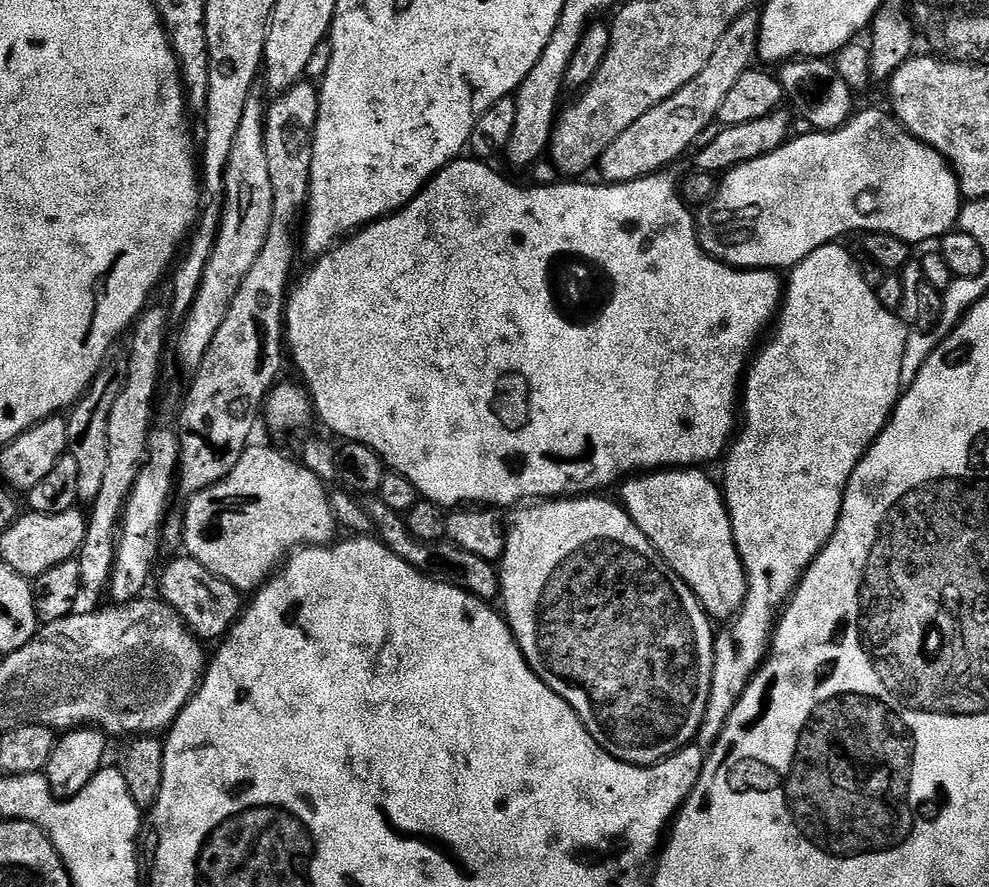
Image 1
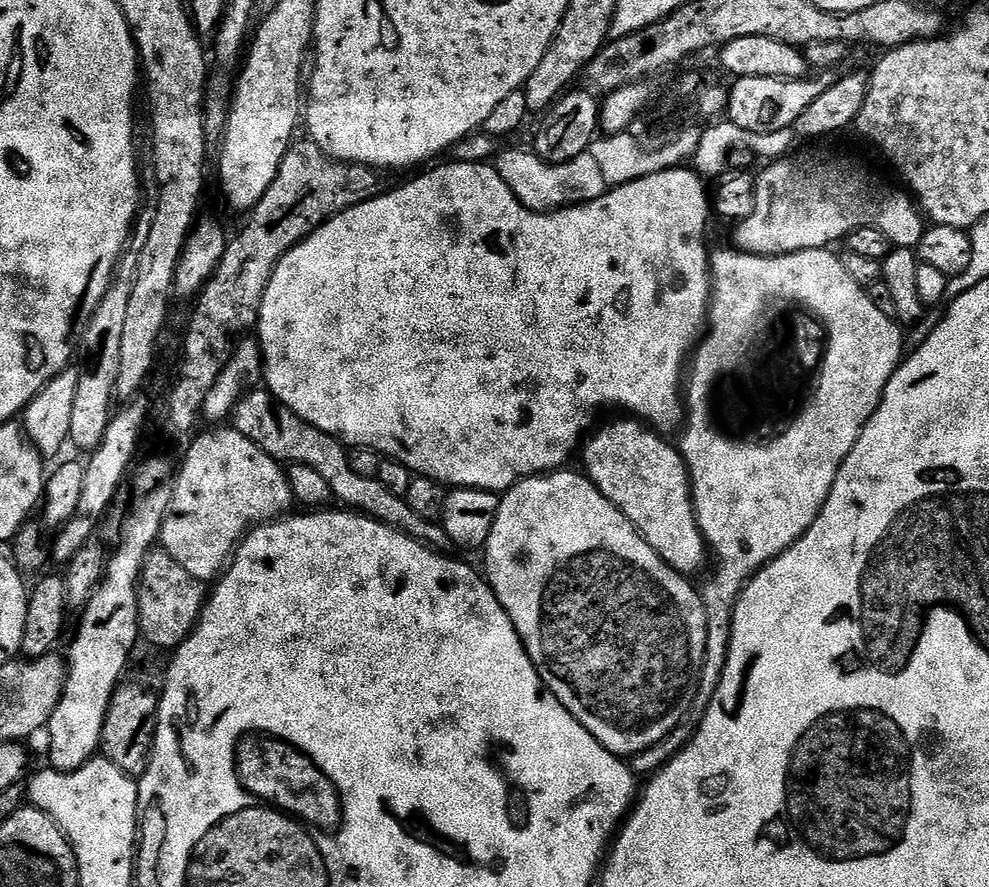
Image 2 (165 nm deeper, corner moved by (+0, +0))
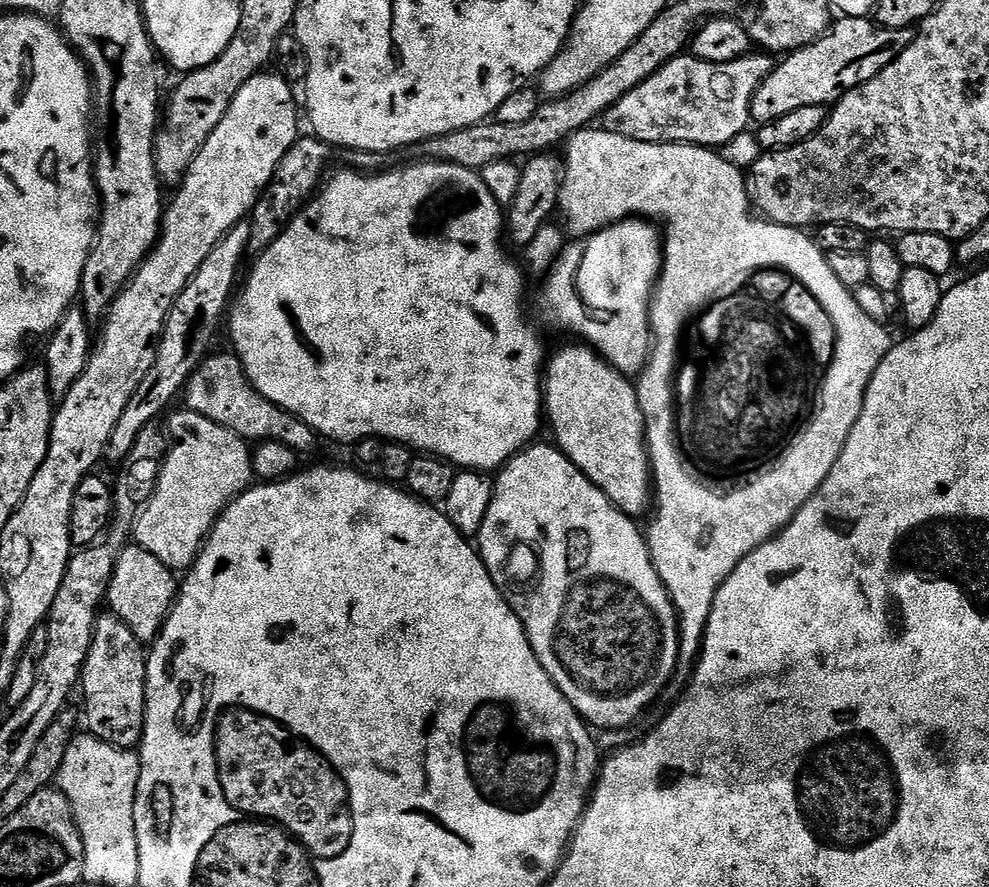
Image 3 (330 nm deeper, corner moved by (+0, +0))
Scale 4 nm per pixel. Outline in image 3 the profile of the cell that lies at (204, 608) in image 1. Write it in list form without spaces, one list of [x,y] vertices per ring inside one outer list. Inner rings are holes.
[[[132,542],[118,554],[114,574],[108,583],[106,604],[114,615],[122,618],[126,626],[130,626],[134,638],[138,638],[141,644],[148,646],[159,636],[164,619],[172,612],[177,591],[177,573],[162,562],[158,562],[158,558],[150,554],[150,550]]]

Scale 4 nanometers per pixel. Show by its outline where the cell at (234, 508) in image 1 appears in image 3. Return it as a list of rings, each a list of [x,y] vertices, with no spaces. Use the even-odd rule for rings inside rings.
[[[175,412],[166,423],[172,445],[160,468],[154,494],[137,515],[134,540],[150,550],[158,562],[180,574],[192,567],[217,518],[236,497],[253,487],[254,477],[249,441],[210,422],[210,418],[202,418],[202,414]]]

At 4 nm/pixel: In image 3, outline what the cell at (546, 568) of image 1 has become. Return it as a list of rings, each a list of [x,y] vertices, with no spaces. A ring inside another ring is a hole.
[[[540,443],[525,448],[499,469],[492,489],[490,510],[486,510],[486,522],[482,522],[478,533],[478,551],[494,586],[498,586],[514,614],[518,614],[538,662],[542,662],[546,674],[550,674],[558,690],[566,694],[577,714],[593,729],[624,728],[627,724],[634,723],[659,698],[660,691],[674,680],[676,663],[680,661],[680,619],[676,617],[676,607],[662,578],[658,578],[658,570],[654,570],[648,541],[641,525],[639,528],[636,525],[639,523],[633,517],[614,506],[614,502],[610,502],[610,498],[606,498],[606,494],[602,494],[602,490],[598,490],[598,486],[594,486],[594,482],[590,482],[590,478],[578,470],[578,466],[570,463],[559,448],[551,443]]]

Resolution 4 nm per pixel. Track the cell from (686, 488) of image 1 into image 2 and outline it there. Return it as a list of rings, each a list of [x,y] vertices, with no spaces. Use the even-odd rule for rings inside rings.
[[[635,418],[612,420],[587,437],[583,445],[584,468],[589,480],[631,524],[639,530],[642,538],[670,567],[681,574],[693,574],[704,564],[708,556],[704,535],[696,521],[696,511],[692,505],[692,481],[688,478],[688,468],[675,443],[667,444],[663,435],[646,430],[645,425]]]

